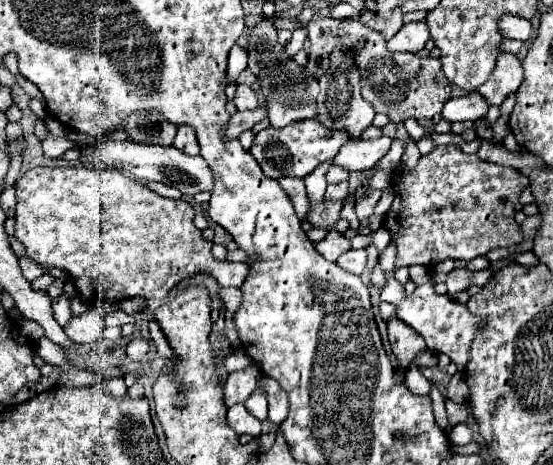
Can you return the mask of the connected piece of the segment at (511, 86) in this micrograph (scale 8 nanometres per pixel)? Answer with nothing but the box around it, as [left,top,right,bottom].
[478,54,522,106]

